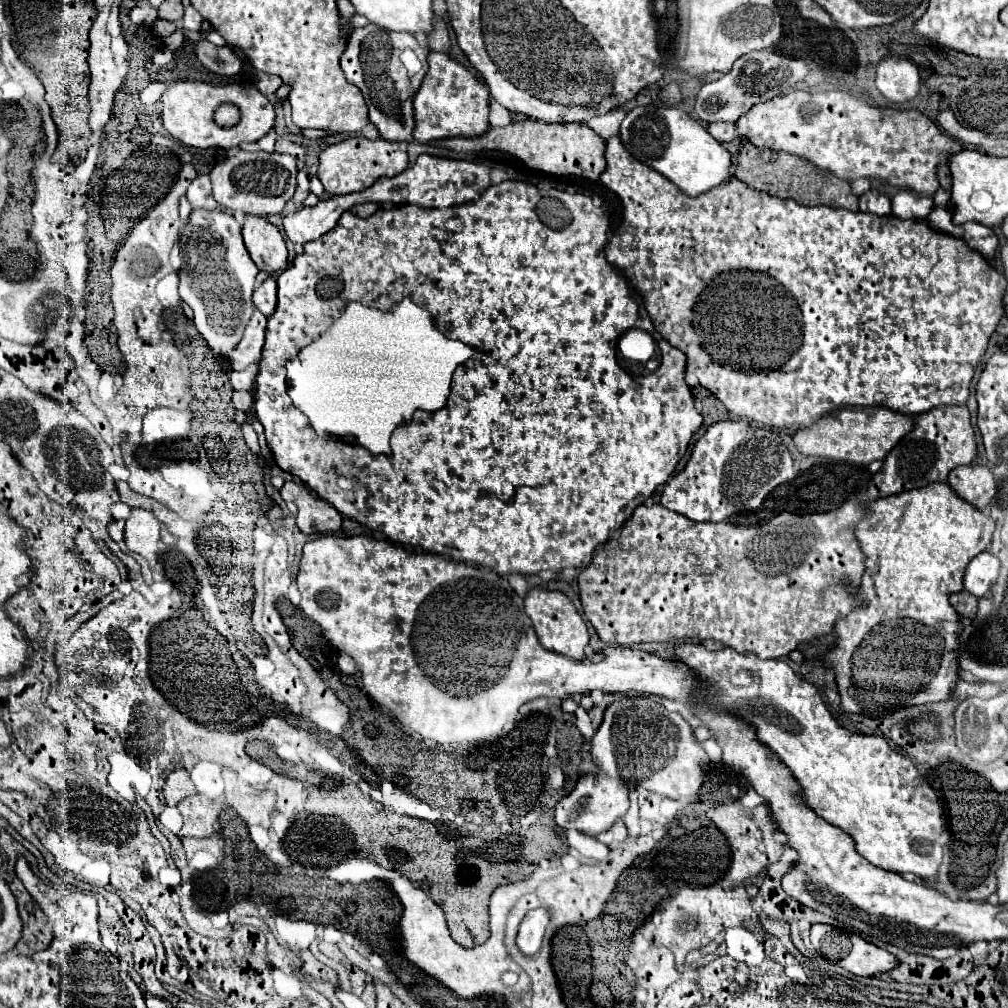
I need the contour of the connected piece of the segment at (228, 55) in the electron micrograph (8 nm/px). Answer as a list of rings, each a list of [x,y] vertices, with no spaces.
[[[199,40],[195,44],[197,60],[211,72],[221,76],[233,76],[241,68],[241,60],[227,46],[215,46],[209,40]]]

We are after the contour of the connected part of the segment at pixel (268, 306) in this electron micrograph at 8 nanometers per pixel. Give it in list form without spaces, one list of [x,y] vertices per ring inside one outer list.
[[[267,278],[261,286],[255,288],[253,304],[265,316],[273,316],[273,312],[277,308],[277,282],[273,278]]]

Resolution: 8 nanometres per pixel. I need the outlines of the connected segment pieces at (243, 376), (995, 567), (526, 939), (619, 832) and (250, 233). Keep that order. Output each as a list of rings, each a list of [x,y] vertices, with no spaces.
[[[259,362],[251,364],[245,372],[233,372],[231,374],[231,384],[235,390],[251,390],[255,384],[255,374],[259,370]]]
[[[985,550],[969,562],[969,566],[965,570],[963,586],[969,594],[973,594],[977,598],[989,596],[997,576],[999,576],[999,558]]]
[[[535,908],[527,912],[517,934],[517,946],[523,954],[535,954],[541,948],[543,934],[545,934],[549,920],[551,920],[549,908]]]
[[[617,820],[607,832],[601,832],[601,834],[597,836],[597,840],[601,840],[603,844],[607,844],[609,848],[619,846],[625,838],[627,838],[627,828],[625,828],[623,820]]]
[[[245,216],[243,240],[255,266],[267,274],[279,274],[287,268],[287,246],[273,224],[259,216]]]

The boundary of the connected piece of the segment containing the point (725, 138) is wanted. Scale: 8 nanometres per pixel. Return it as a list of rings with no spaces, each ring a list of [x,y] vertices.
[[[713,122],[707,126],[707,132],[719,142],[731,142],[735,138],[735,126],[727,122]]]

